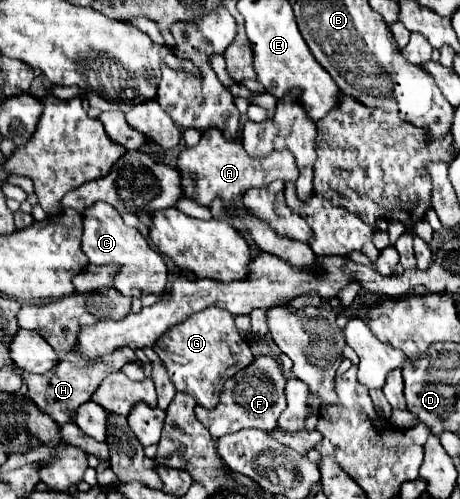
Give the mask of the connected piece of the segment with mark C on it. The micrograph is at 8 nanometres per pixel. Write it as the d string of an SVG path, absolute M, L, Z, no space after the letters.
M92 204L82 214L84 234L82 234L82 252L88 256L90 264L118 264L114 276L114 288L122 296L142 298L146 294L164 294L168 268L160 252L156 252L148 240L132 226L126 226L116 208L110 204Z

